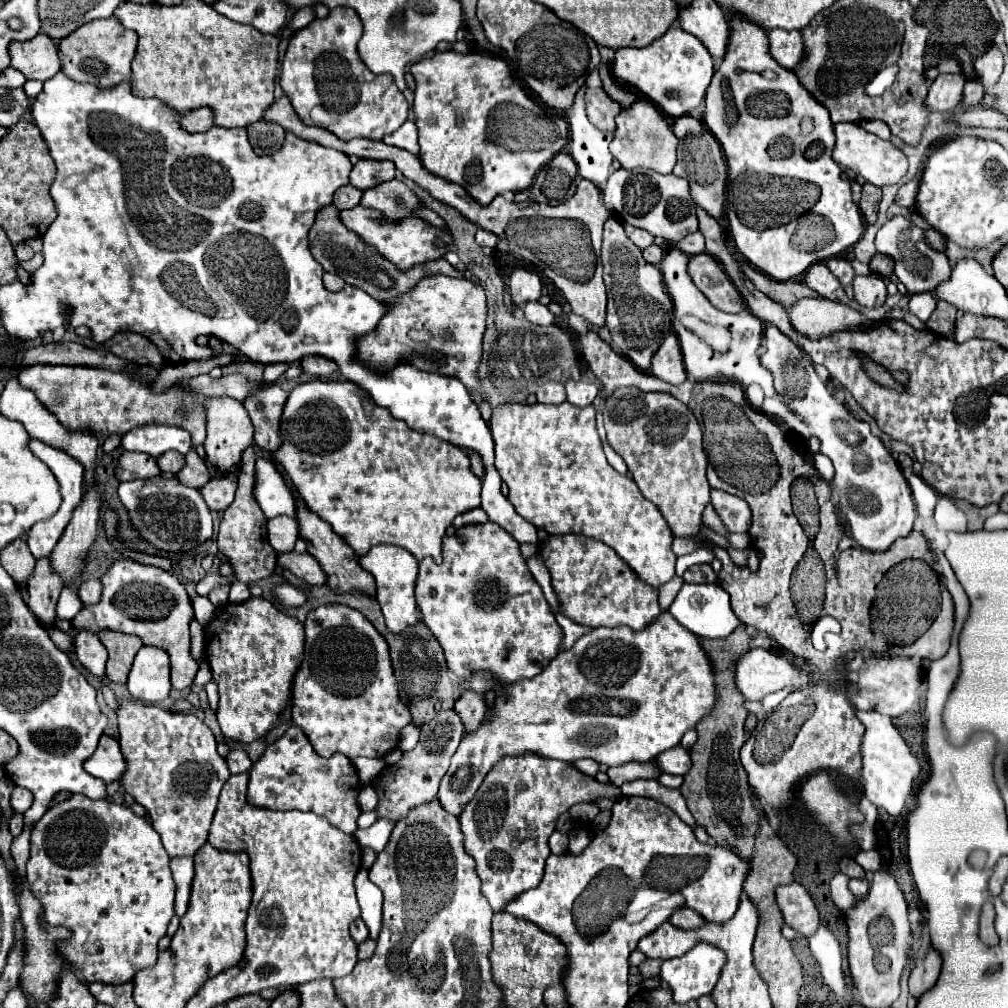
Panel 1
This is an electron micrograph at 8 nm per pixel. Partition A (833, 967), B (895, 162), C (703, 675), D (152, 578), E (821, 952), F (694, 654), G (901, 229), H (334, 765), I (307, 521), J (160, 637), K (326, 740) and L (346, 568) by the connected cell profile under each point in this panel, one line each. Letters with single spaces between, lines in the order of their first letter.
A E
B
C F
D J
G
H
I L
K

